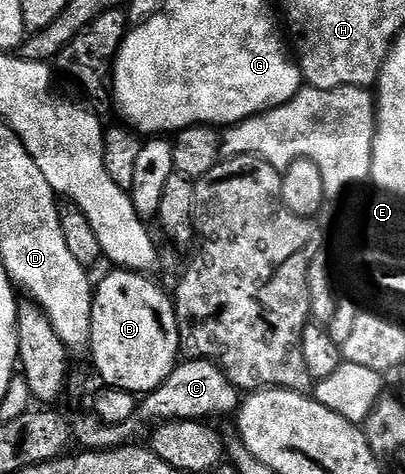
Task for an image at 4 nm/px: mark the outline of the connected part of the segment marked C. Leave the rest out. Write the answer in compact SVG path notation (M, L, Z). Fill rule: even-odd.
M202 359L183 360L159 387L141 402L141 418L147 422L164 420L203 420L206 414L219 414L236 405L237 391L214 363ZM163 418L163 419L162 419Z

